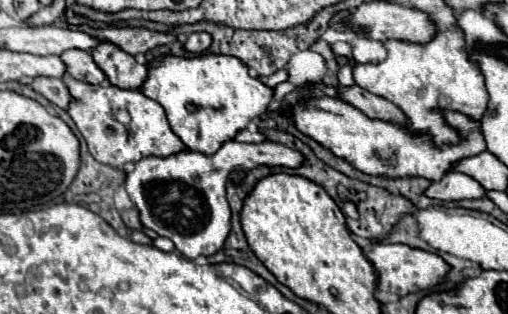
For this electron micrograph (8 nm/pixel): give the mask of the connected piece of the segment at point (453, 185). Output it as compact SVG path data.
M450 171L440 181L432 183L426 189L426 195L442 201L460 201L460 199L480 199L486 195L486 189L470 175L460 171Z

